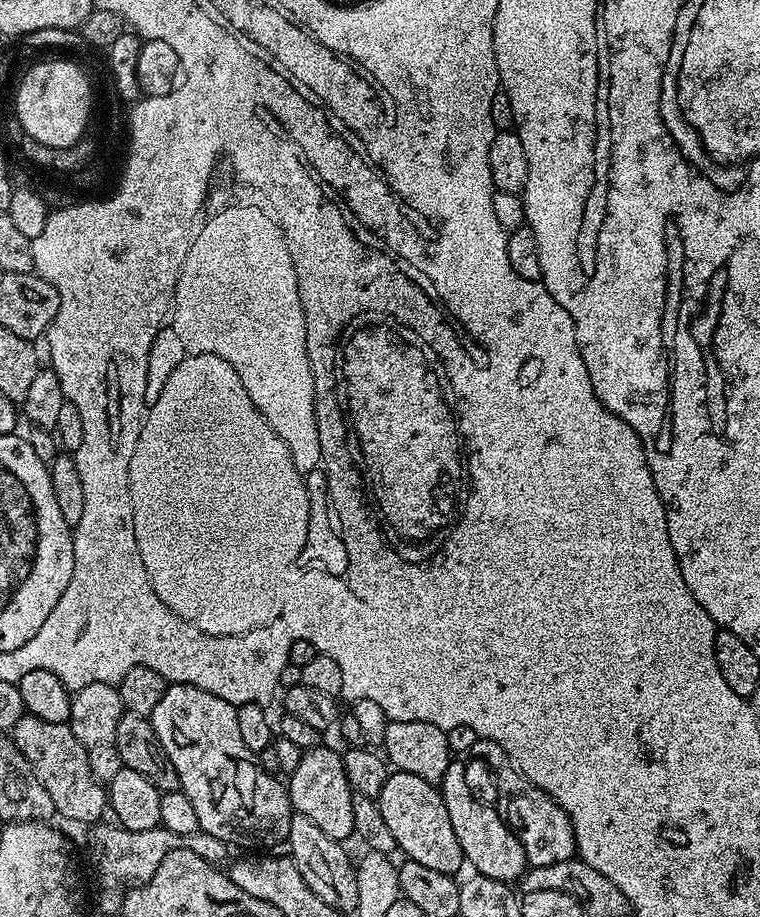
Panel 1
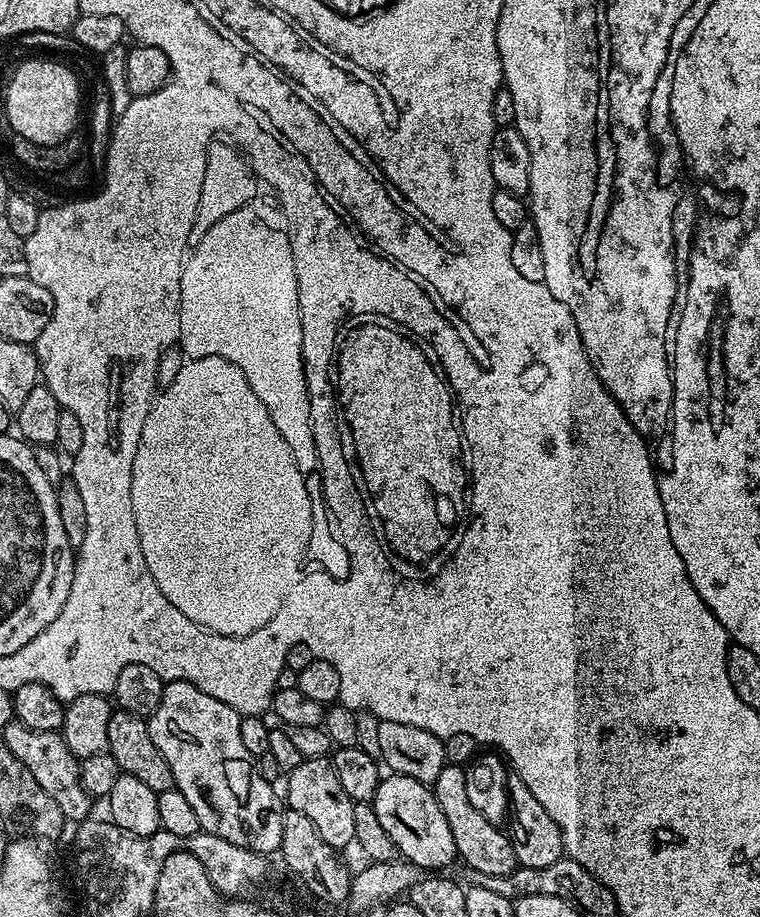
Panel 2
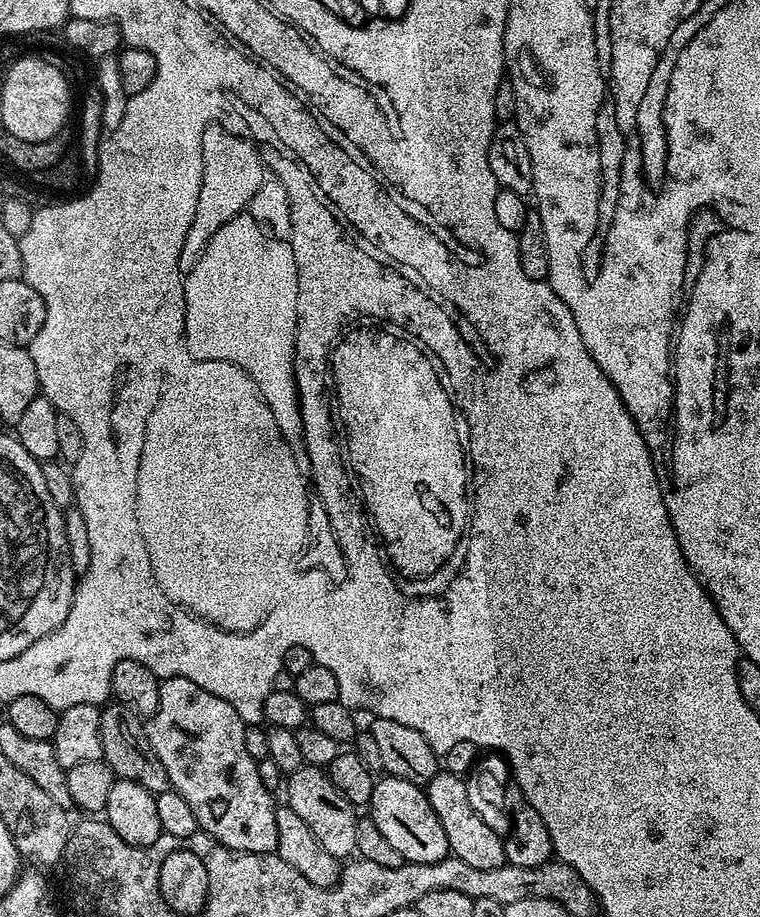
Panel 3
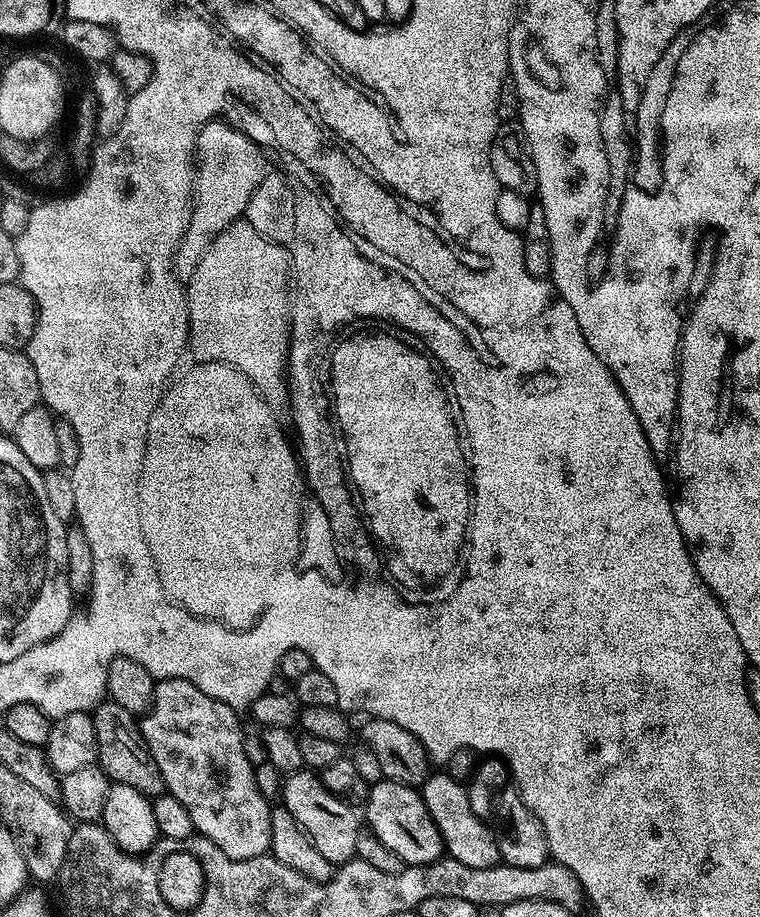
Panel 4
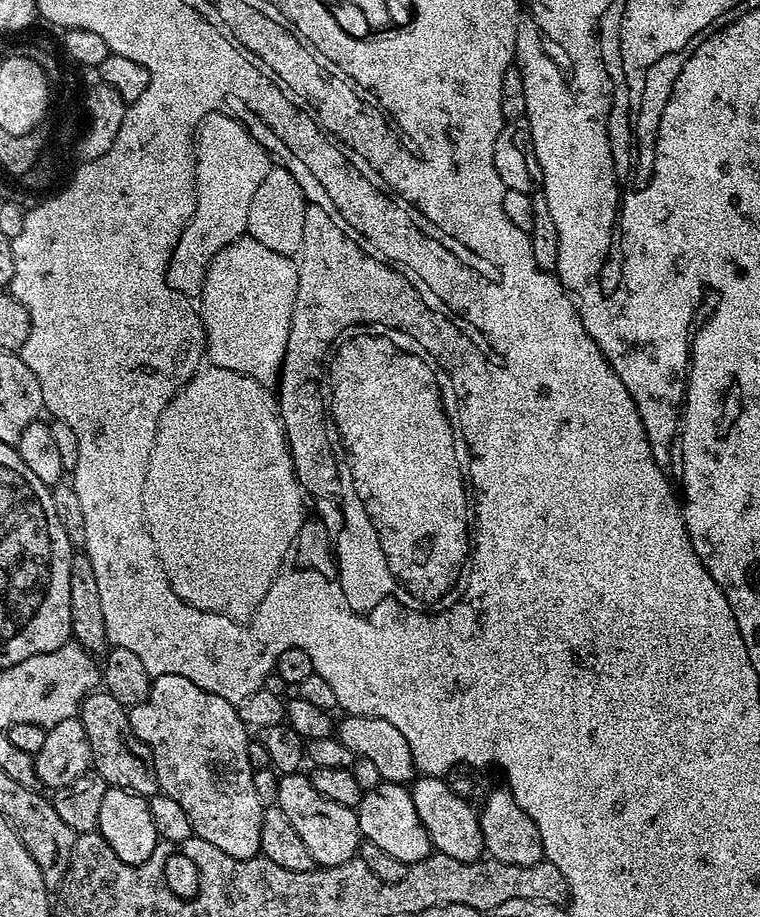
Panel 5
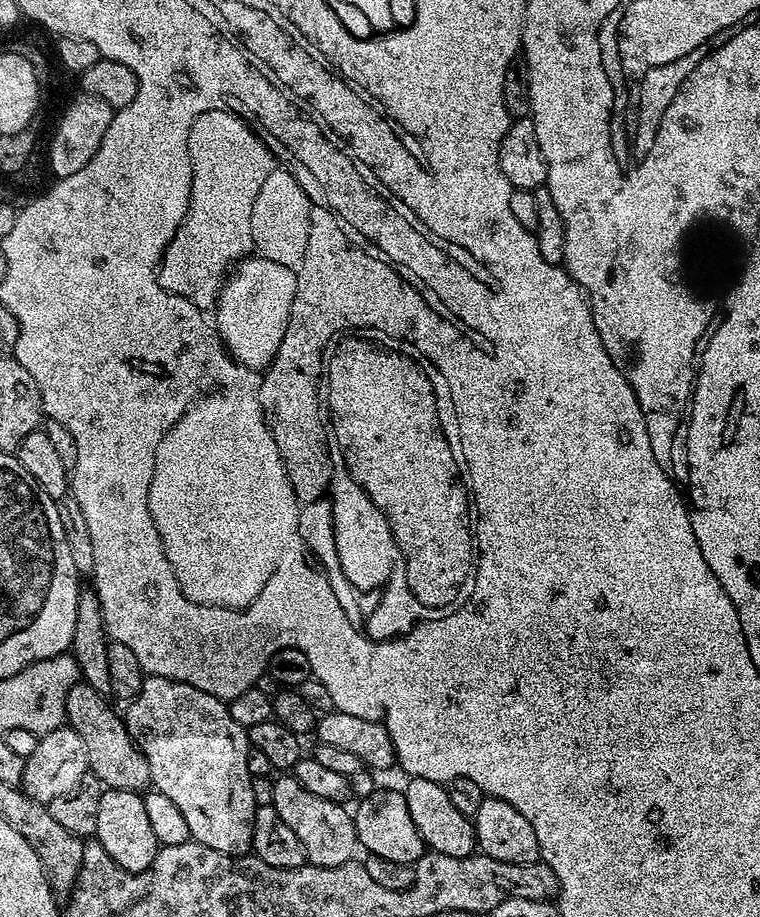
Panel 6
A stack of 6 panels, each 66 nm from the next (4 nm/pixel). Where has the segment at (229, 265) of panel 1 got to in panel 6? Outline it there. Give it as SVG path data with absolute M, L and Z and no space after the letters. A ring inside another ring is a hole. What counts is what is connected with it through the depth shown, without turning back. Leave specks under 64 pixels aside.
M249 254L229 271L214 309L214 327L237 365L263 370L272 363L288 329L296 293L296 272L270 259Z

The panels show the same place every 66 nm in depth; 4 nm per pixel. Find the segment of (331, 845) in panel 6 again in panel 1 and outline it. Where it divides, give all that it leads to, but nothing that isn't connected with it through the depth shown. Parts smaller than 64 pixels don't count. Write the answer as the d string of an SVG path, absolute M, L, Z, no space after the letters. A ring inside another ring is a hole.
M317 746L301 751L298 767L290 773L286 780L288 789L288 800L293 806L295 815L310 818L310 822L314 822L314 826L318 826L318 830L322 830L322 834L326 834L326 838L347 841L347 836L351 837L354 833L354 795L350 782L346 778L346 766L344 765L343 755L332 748L324 748L325 746Z

